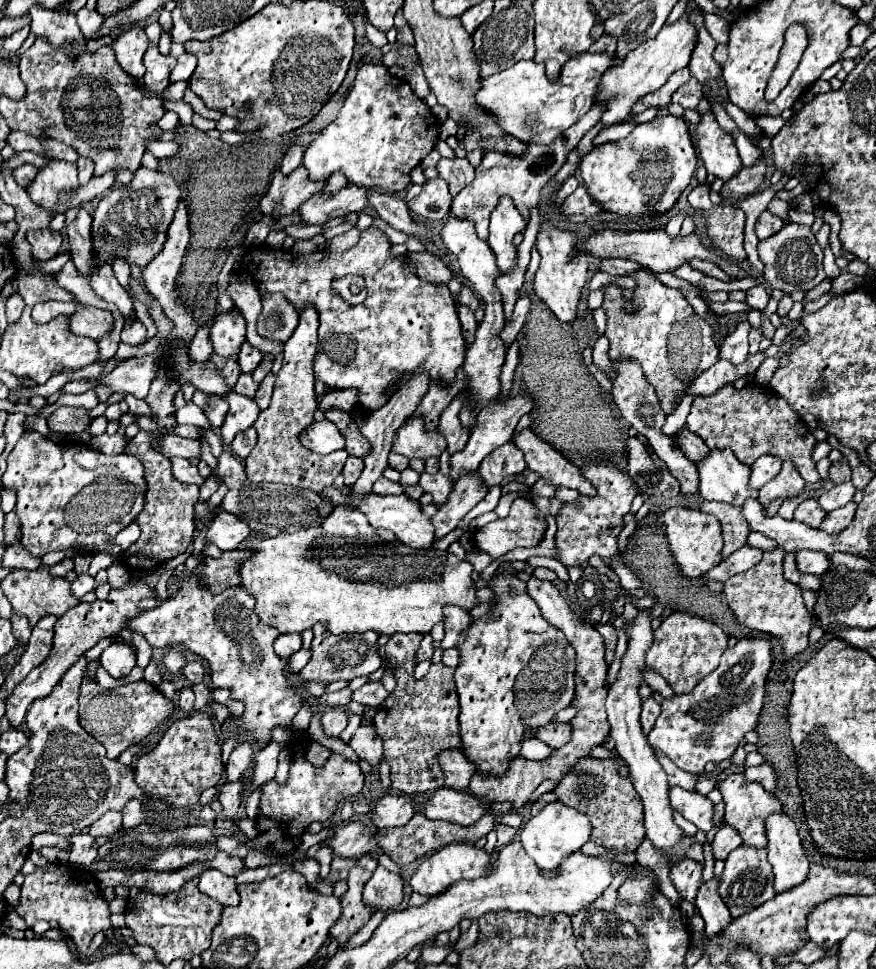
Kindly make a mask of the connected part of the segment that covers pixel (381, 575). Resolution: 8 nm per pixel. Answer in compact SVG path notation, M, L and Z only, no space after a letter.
M336 507L324 521L320 527L310 527L310 529L300 529L300 531L294 531L294 533L278 533L276 537L270 537L266 533L260 533L260 535L252 535L246 543L246 549L248 551L256 551L252 557L248 557L242 565L240 565L240 587L244 587L254 599L256 599L256 607L254 611L258 613L258 617L270 625L270 627L276 627L280 633L302 633L304 629L310 629L314 627L318 621L324 623L334 635L338 633L358 633L358 631L378 631L382 635L394 635L394 633L430 633L430 629L444 621L444 615L442 615L442 607L444 605L458 605L458 607L464 607L464 609L472 609L476 607L476 589L472 587L472 565L468 561L460 561L456 555L448 553L448 551L438 551L438 549L414 549L414 547L408 547L408 545L402 545L402 543L394 543L394 551L380 551L378 547L382 545L378 533L374 531L374 527L370 527L368 519L360 513L360 511L354 511L352 507Z

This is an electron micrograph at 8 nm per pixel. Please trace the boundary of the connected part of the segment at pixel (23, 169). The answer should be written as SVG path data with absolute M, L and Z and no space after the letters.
M20 165L18 169L14 169L14 177L18 181L20 187L28 187L28 183L32 183L32 177L36 177L36 171L40 171L38 167L34 165Z

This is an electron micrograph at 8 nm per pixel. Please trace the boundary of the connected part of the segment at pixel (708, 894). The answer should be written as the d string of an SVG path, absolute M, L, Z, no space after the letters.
M710 879L708 883L700 885L698 895L696 895L696 907L700 909L700 915L706 921L706 937L708 939L716 937L718 933L724 931L724 927L728 923L732 923L728 907L724 905L720 895L716 893L718 883L720 883L718 879Z

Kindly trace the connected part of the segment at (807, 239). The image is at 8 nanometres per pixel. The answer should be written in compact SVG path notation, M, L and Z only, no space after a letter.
M796 223L784 225L780 233L758 243L758 253L764 263L764 279L772 289L780 289L784 293L792 293L798 289L810 291L826 277L822 271L822 259L824 259L822 247L818 245L814 233L806 225Z

